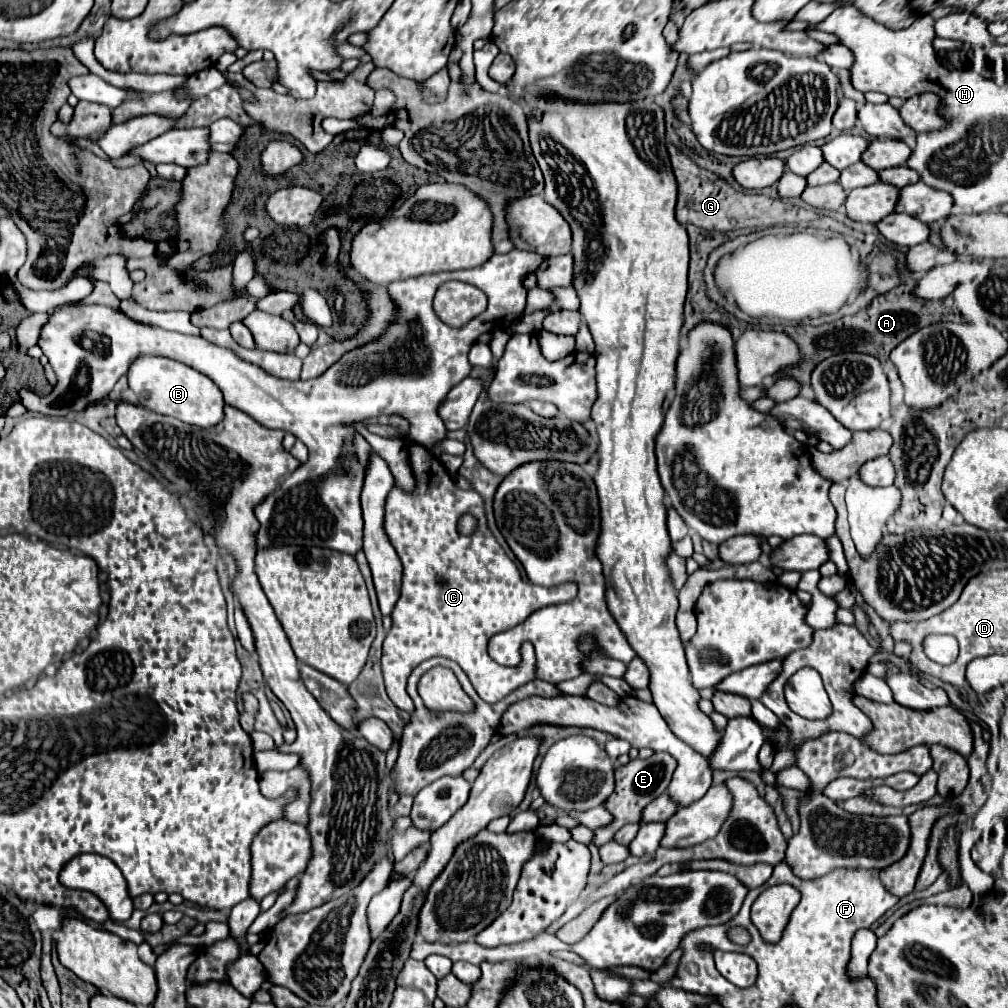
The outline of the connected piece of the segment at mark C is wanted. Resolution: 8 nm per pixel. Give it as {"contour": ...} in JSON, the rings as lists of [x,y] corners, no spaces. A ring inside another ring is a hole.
{"contour":[[[408,445],[408,465],[412,469],[412,475],[416,479],[414,491],[406,493],[394,483],[394,489],[388,493],[386,499],[386,517],[384,517],[384,529],[394,545],[396,553],[400,555],[400,561],[404,565],[404,579],[402,579],[402,595],[392,611],[392,629],[388,631],[382,646],[381,670],[384,683],[386,683],[386,693],[392,699],[394,705],[408,713],[415,709],[414,703],[406,691],[408,675],[412,673],[414,667],[418,667],[422,661],[430,657],[448,657],[456,661],[468,679],[472,681],[476,693],[480,699],[486,703],[496,703],[504,699],[508,693],[518,689],[520,685],[526,685],[528,681],[536,679],[536,655],[532,643],[522,643],[522,661],[518,669],[502,667],[490,659],[486,653],[488,639],[500,631],[512,629],[518,623],[522,623],[530,613],[548,607],[548,605],[558,605],[572,601],[576,597],[578,587],[574,583],[564,583],[558,587],[538,587],[528,581],[522,581],[522,575],[516,567],[516,563],[504,553],[504,549],[498,545],[496,537],[488,529],[486,523],[486,513],[484,513],[484,499],[478,497],[476,491],[464,491],[458,489],[452,475],[446,471],[444,465],[440,465],[440,459],[426,447],[422,445]],[[464,513],[472,513],[478,519],[478,529],[476,533],[470,535],[460,535],[458,533],[458,519]]]}

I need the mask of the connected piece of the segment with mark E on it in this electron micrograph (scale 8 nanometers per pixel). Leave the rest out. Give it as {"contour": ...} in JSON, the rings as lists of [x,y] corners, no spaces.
{"contour":[[[666,752],[654,753],[654,755],[648,757],[648,759],[632,759],[632,761],[628,761],[626,765],[618,767],[618,769],[616,769],[616,789],[614,789],[614,793],[612,793],[612,795],[608,797],[608,801],[606,801],[606,809],[614,815],[614,821],[612,821],[610,825],[600,827],[600,829],[594,831],[594,833],[596,833],[594,843],[596,843],[598,847],[602,847],[602,845],[608,843],[608,841],[616,835],[616,831],[618,831],[620,827],[624,827],[626,823],[640,823],[640,821],[642,821],[642,811],[644,811],[644,807],[646,807],[650,801],[654,801],[658,795],[662,795],[662,793],[666,791],[670,779],[672,779],[674,769],[676,769],[676,761]]]}

